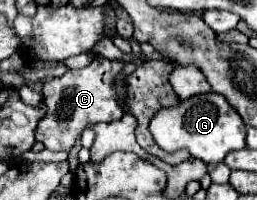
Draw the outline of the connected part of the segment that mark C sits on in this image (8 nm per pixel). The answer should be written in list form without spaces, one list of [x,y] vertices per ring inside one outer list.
[[[98,54],[88,66],[80,70],[68,70],[64,76],[44,82],[44,100],[48,110],[46,116],[38,122],[36,140],[52,152],[70,150],[88,126],[118,120],[124,110],[118,102],[114,80],[122,72],[122,68],[124,60],[108,60]]]

